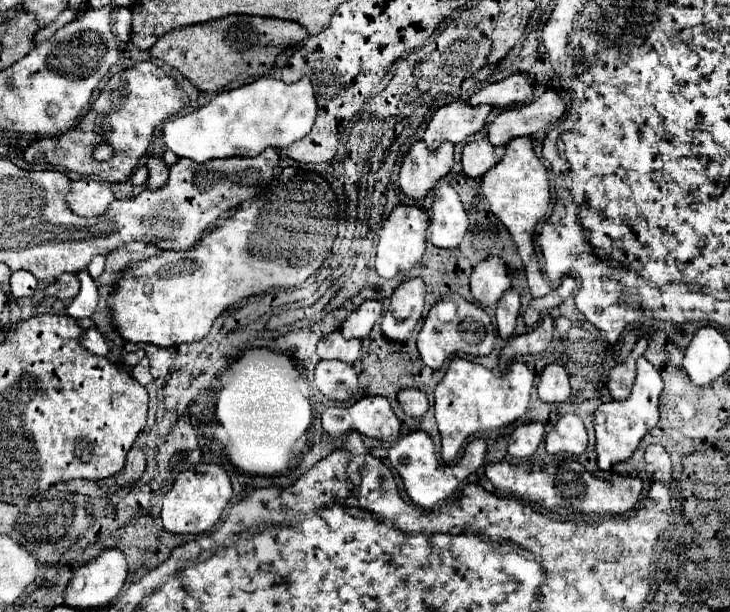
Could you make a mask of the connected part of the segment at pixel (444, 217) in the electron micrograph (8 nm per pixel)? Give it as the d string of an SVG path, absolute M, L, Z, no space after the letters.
M442 183L434 189L428 237L440 249L454 249L468 231L468 215L452 185Z

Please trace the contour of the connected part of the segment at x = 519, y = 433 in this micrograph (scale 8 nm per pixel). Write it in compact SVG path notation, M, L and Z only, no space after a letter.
M540 421L524 423L510 433L508 453L512 457L530 457L544 437L544 425Z

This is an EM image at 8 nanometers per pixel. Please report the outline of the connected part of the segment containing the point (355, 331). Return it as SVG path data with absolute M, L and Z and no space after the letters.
M366 299L360 307L356 307L348 317L346 321L342 323L340 331L346 339L362 339L370 333L372 325L380 319L382 315L382 301L376 301L376 299Z

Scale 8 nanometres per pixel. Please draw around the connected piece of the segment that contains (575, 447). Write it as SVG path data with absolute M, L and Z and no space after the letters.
M574 413L562 415L556 421L556 425L546 433L544 445L548 453L560 453L560 451L574 453L574 455L584 453L588 445L588 435L582 419Z

